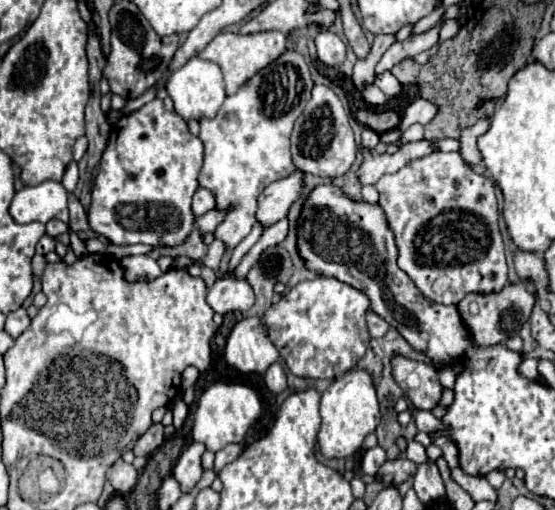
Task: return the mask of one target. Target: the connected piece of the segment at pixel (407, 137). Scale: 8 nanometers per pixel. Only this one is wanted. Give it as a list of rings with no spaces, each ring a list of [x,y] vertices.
[[[414,123],[412,127],[408,127],[408,129],[402,133],[402,143],[420,141],[422,137],[424,137],[424,125],[420,125],[420,123]]]

